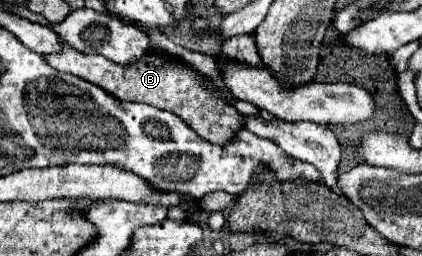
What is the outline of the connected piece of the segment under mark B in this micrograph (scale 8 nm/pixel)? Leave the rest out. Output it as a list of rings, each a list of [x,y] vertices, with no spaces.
[[[59,37],[59,43],[61,43],[59,53],[43,55],[43,59],[53,69],[77,75],[77,77],[101,87],[109,95],[117,97],[119,101],[147,103],[157,109],[171,111],[177,117],[181,117],[199,137],[207,139],[209,143],[227,145],[229,141],[235,139],[237,131],[241,131],[245,127],[245,117],[235,107],[225,103],[217,93],[205,89],[205,83],[203,83],[205,77],[195,67],[183,63],[177,57],[161,57],[163,53],[147,51],[145,57],[141,57],[137,63],[117,65],[101,55],[85,55],[85,53],[73,49],[69,43],[65,43],[61,37]]]

